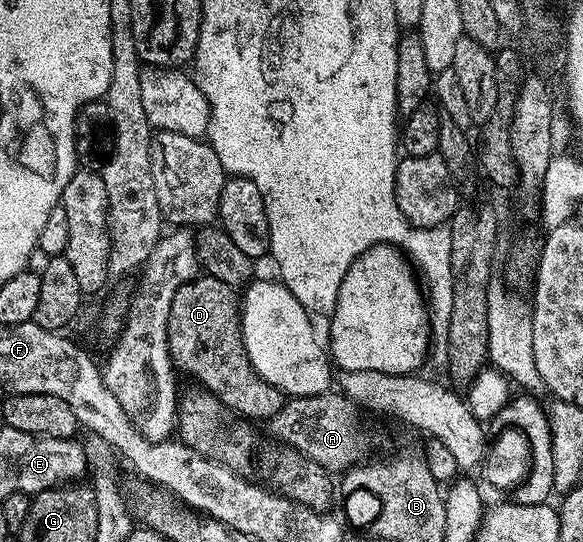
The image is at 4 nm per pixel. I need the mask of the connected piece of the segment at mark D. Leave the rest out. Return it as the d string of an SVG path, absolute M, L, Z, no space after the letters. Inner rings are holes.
M198 276L189 281L179 291L175 291L175 299L171 299L171 315L167 319L167 339L169 340L169 357L174 366L181 369L189 377L194 377L196 384L211 395L218 397L226 410L242 413L242 418L254 417L264 422L281 410L283 395L275 387L263 380L253 370L245 354L245 345L241 342L241 310L239 293L234 286L223 283L214 277Z

